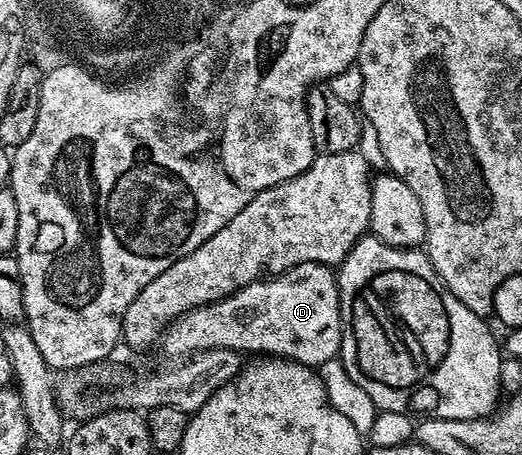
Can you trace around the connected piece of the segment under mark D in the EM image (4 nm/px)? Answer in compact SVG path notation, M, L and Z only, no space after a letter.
M319 261L300 263L288 271L269 279L259 279L237 289L219 301L196 307L184 315L174 318L166 326L160 346L170 359L185 359L191 353L209 349L231 349L243 355L269 355L286 357L302 365L320 367L326 361L333 361L339 356L342 339L342 316L338 306L338 279L335 270Z

